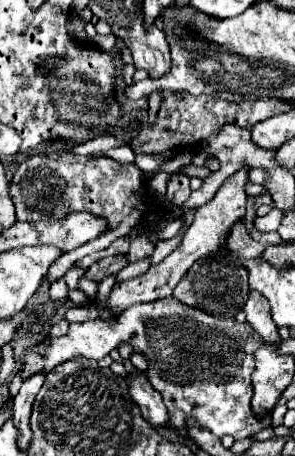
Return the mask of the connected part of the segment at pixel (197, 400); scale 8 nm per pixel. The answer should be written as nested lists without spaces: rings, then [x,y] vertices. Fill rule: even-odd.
[[[171,296],[165,300],[147,302],[147,304],[133,304],[131,308],[127,308],[117,316],[115,324],[109,324],[103,320],[69,324],[69,332],[61,338],[51,338],[49,346],[33,346],[25,350],[25,362],[23,362],[21,374],[23,378],[27,378],[37,372],[51,372],[57,364],[63,364],[79,356],[101,360],[105,354],[117,348],[119,342],[129,342],[135,352],[141,352],[145,356],[149,364],[147,368],[149,382],[153,384],[155,390],[161,392],[167,412],[171,416],[169,428],[185,428],[187,420],[193,418],[199,422],[199,426],[211,430],[217,438],[223,438],[225,434],[229,434],[235,440],[241,440],[271,426],[271,414],[259,416],[251,408],[251,396],[253,396],[251,374],[255,370],[253,354],[263,344],[263,338],[247,322],[241,324],[235,318],[211,316],[207,312],[199,312],[199,308],[187,308],[187,304],[181,304]]]

